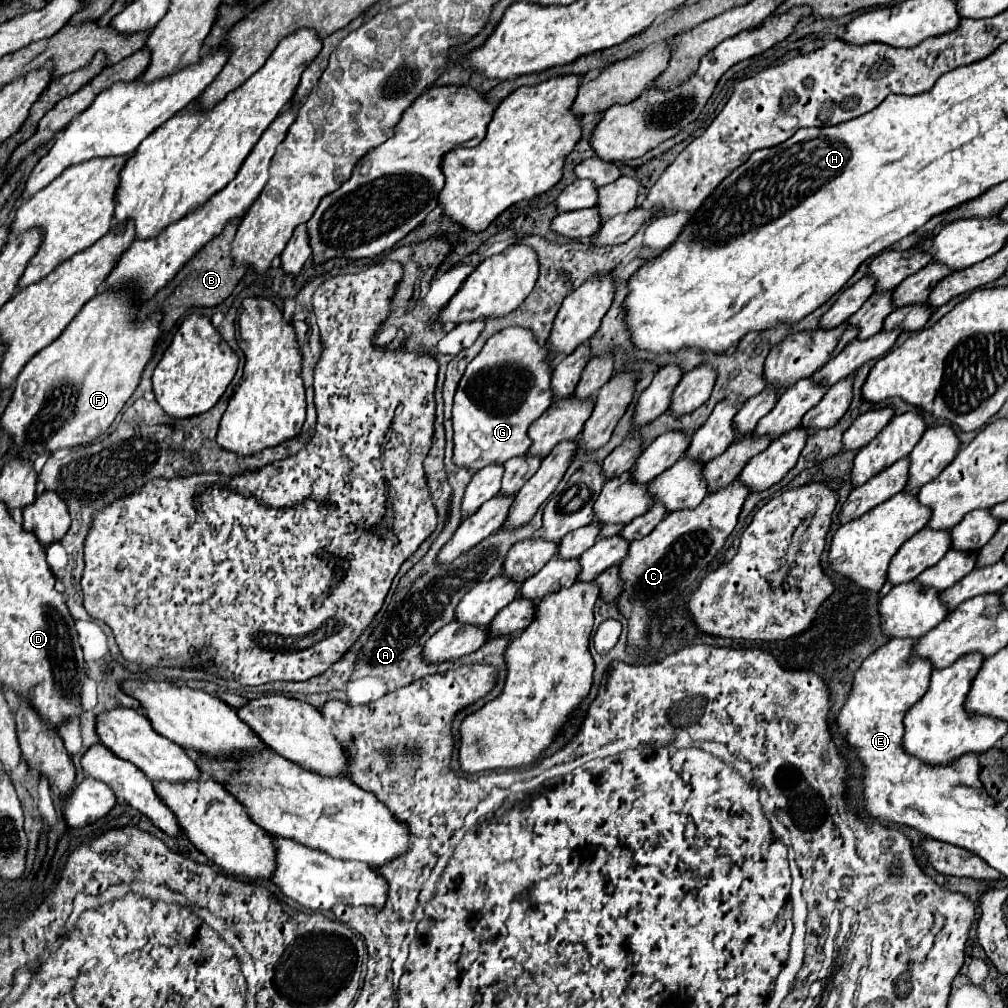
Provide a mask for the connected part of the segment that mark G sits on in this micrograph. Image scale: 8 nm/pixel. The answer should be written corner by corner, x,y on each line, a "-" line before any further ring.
504,328
502,332
488,338
480,354
468,364
452,408
452,424
454,424
454,464
472,472
482,470
488,464
504,464
510,458
524,456
530,438
530,424
544,414
544,410
552,404
550,390
550,364
546,360
548,350
540,346
532,332
526,328

